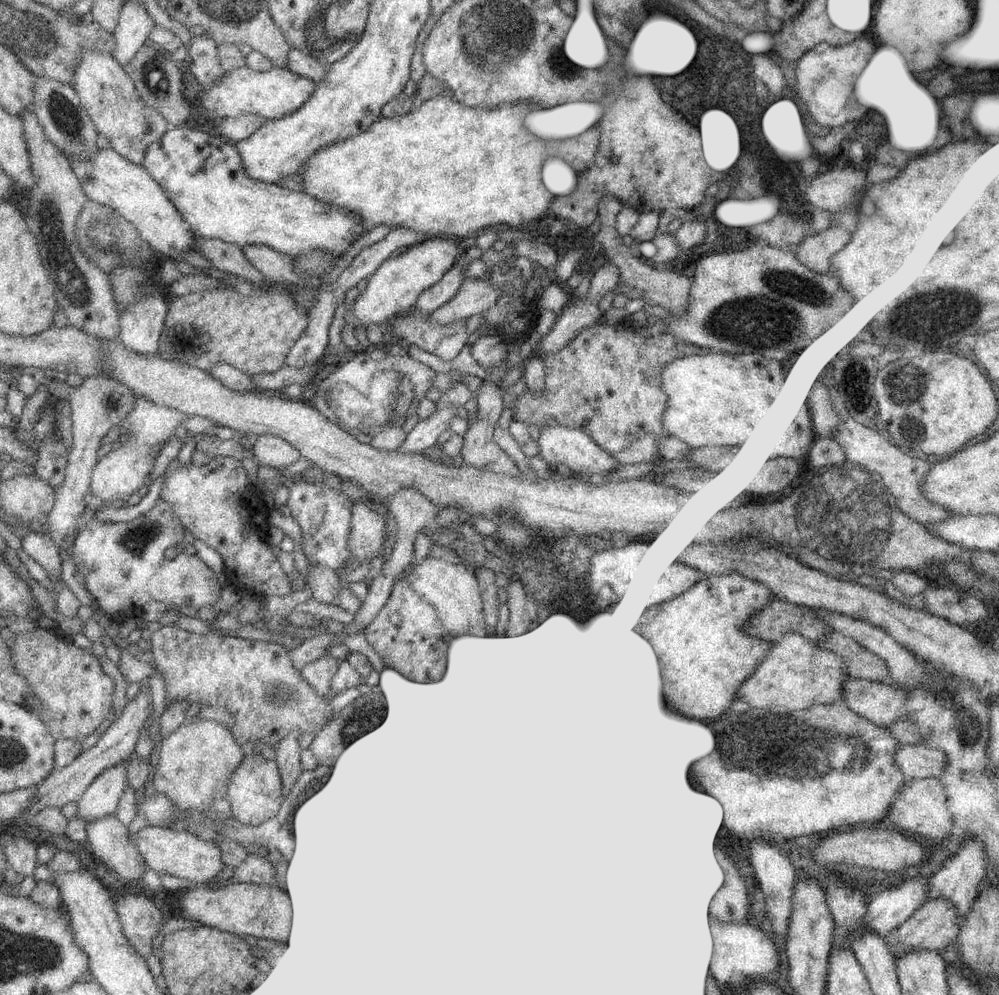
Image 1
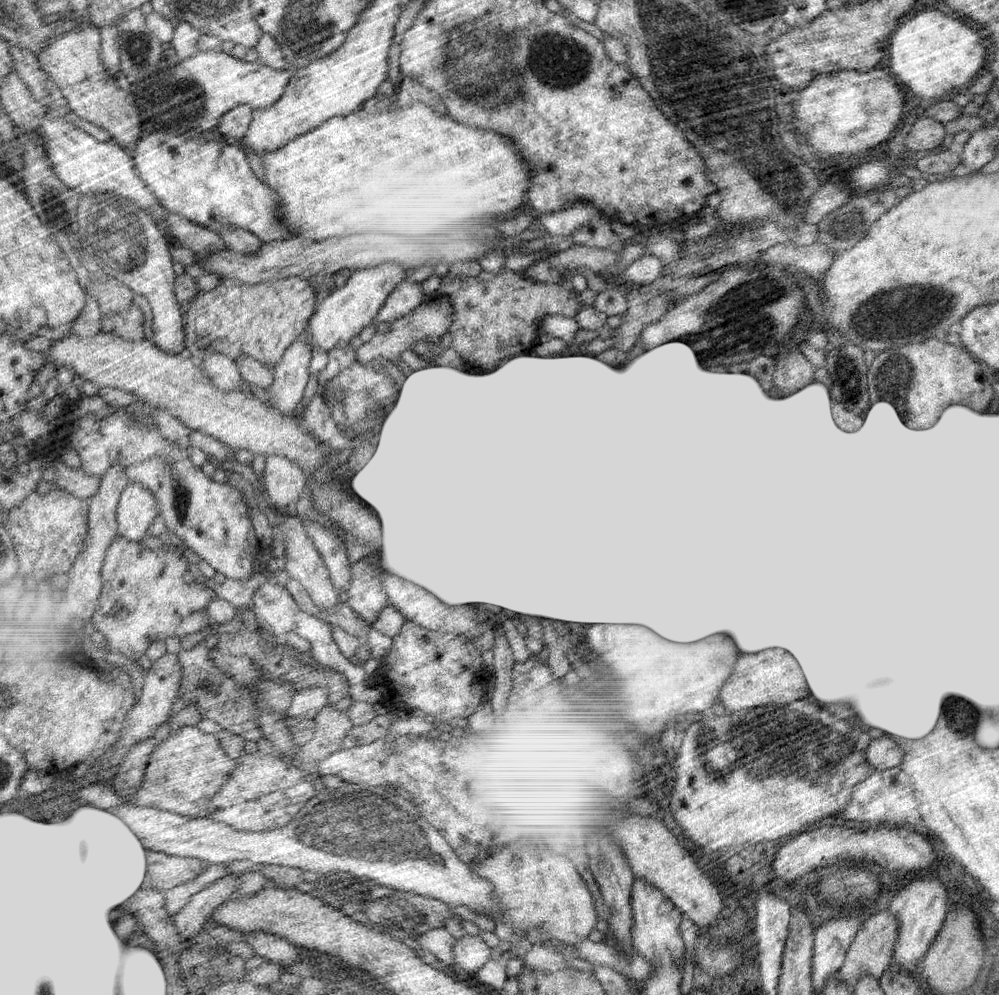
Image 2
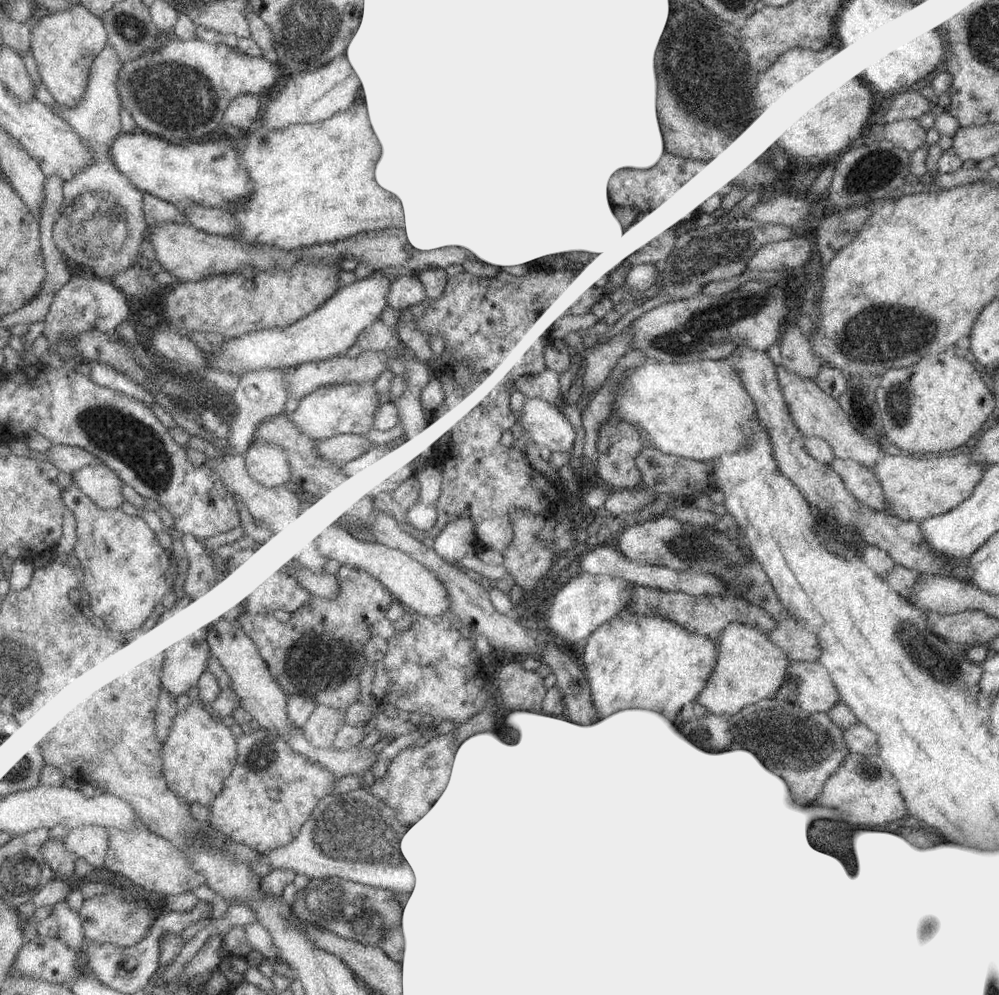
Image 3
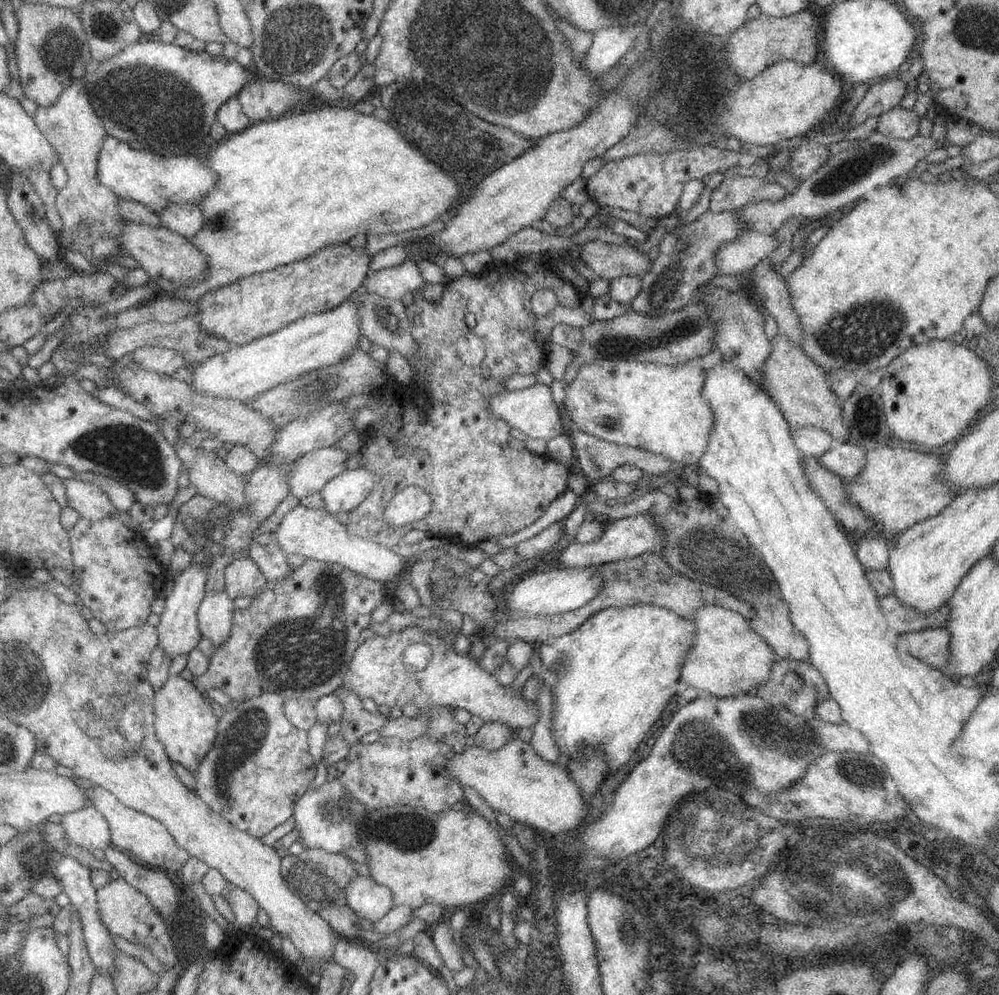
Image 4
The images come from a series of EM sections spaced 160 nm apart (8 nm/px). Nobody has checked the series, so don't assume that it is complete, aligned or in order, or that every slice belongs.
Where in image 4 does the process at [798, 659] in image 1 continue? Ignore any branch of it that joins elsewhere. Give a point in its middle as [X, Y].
[728, 658]

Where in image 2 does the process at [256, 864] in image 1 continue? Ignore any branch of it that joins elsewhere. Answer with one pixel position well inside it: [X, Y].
[190, 920]

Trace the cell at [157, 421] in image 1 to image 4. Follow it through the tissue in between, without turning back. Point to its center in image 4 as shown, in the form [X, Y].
[91, 502]

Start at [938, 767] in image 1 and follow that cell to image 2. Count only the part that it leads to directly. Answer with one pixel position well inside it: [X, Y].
[883, 754]

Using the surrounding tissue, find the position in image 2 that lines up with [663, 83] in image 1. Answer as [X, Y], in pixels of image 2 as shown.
[662, 88]

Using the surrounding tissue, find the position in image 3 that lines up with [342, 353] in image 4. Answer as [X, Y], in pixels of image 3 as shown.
[328, 351]

